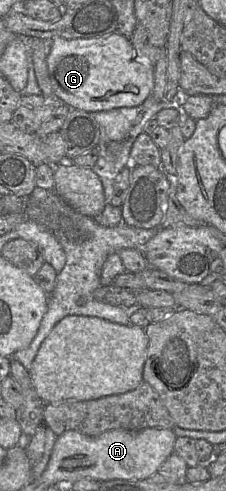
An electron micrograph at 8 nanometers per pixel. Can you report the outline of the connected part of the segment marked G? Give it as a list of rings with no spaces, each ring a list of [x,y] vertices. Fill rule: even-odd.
[[[117,32],[98,38],[53,38],[46,61],[54,93],[73,109],[96,112],[135,107],[154,88],[154,66],[140,59],[131,40]]]

